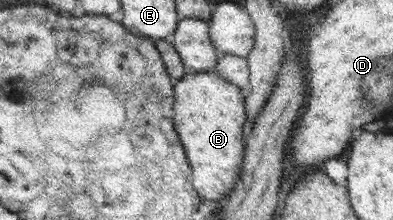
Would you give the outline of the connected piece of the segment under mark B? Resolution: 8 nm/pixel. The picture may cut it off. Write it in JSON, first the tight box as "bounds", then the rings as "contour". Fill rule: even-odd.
{"bounds":[155,39,246,201],"contour":[[[155,39],[155,47],[162,54],[163,63],[168,72],[177,78],[174,84],[174,128],[182,140],[182,146],[186,150],[188,160],[192,160],[192,174],[194,174],[193,187],[200,193],[204,200],[224,201],[230,191],[238,186],[240,178],[240,166],[244,156],[244,132],[242,126],[246,122],[246,109],[244,108],[244,96],[240,94],[240,88],[224,80],[217,72],[189,72],[183,63],[179,51],[175,45],[165,40]]]}

